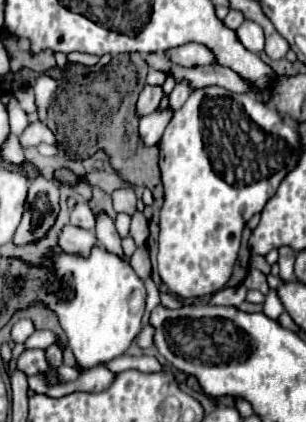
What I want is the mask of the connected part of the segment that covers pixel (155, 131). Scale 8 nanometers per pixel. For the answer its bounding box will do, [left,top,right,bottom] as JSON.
[139,108,173,146]

